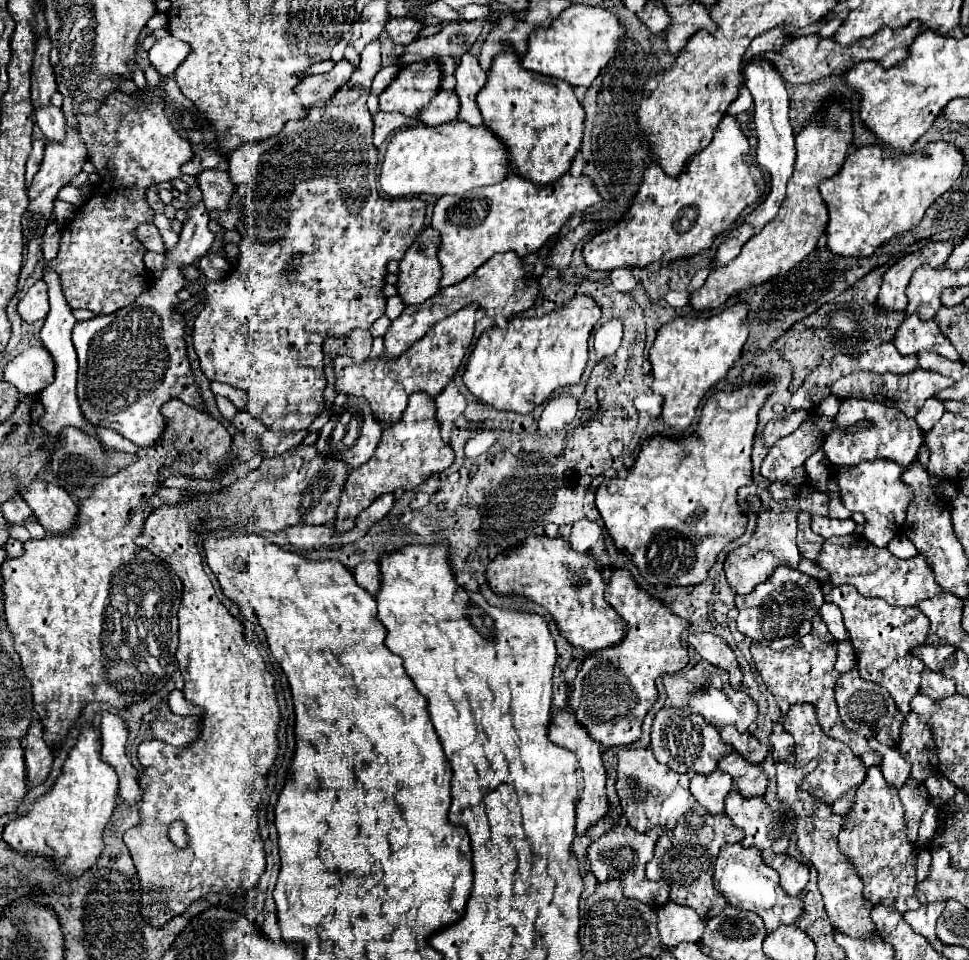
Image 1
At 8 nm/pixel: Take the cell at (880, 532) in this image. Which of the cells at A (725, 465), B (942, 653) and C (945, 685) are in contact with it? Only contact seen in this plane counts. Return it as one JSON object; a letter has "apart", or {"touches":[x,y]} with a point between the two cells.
{"A":"apart","B":"apart","C":"apart"}

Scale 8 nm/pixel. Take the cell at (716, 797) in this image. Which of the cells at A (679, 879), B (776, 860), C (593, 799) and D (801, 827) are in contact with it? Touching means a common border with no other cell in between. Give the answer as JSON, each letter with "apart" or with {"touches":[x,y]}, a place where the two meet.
{"A":{"touches":[708,811]},"B":"apart","C":"apart","D":"apart"}

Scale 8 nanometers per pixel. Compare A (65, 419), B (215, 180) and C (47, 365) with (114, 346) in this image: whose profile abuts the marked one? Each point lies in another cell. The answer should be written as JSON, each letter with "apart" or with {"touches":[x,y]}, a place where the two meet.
{"A":{"touches":[77,377]},"B":{"touches":[205,205]},"C":"apart"}

